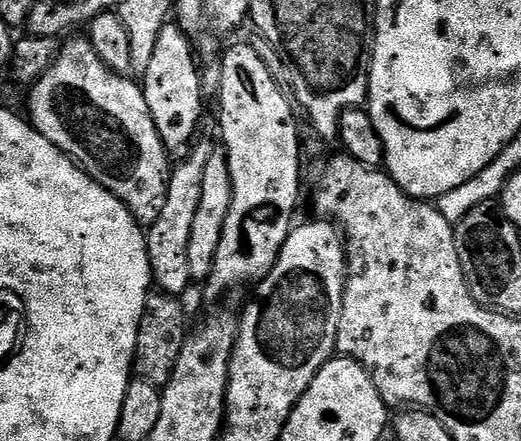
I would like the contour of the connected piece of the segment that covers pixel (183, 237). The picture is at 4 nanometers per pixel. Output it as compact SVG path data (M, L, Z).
M197 142L171 168L166 189L166 205L158 221L147 228L148 256L152 270L152 282L163 294L183 296L183 291L194 283L188 266L190 265L190 228L194 225L194 216L198 213L198 201L202 201L202 177L206 170L206 161L212 156L213 144Z

